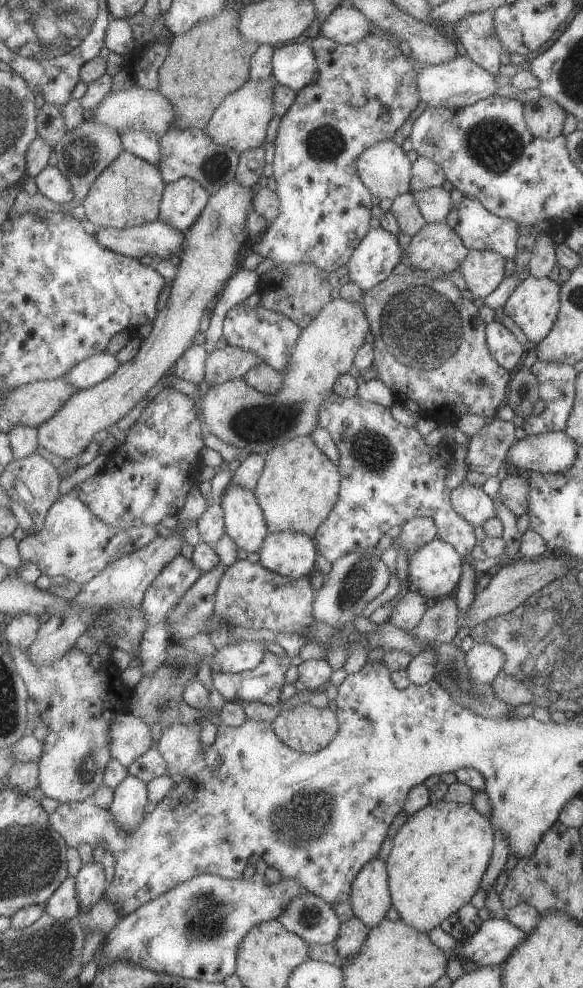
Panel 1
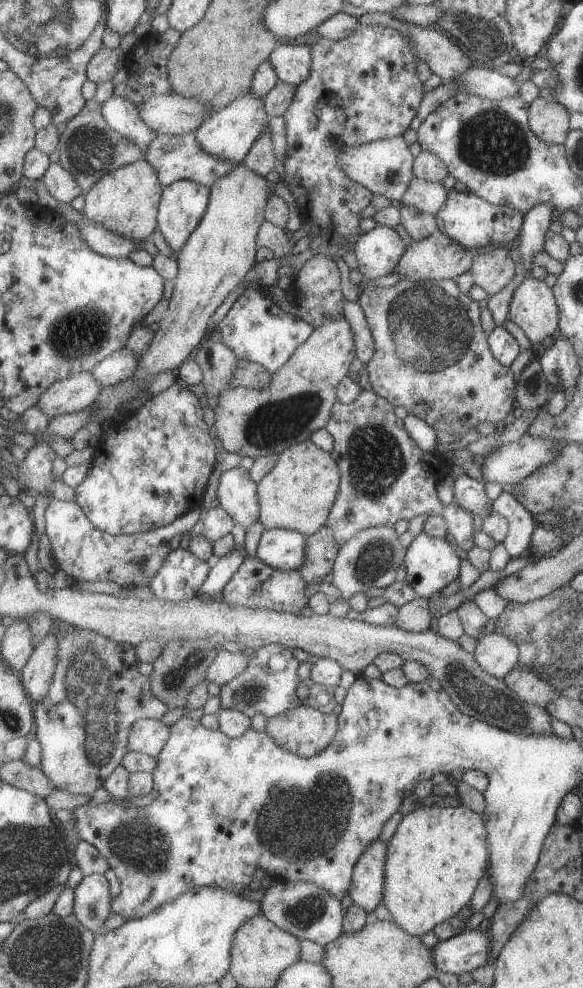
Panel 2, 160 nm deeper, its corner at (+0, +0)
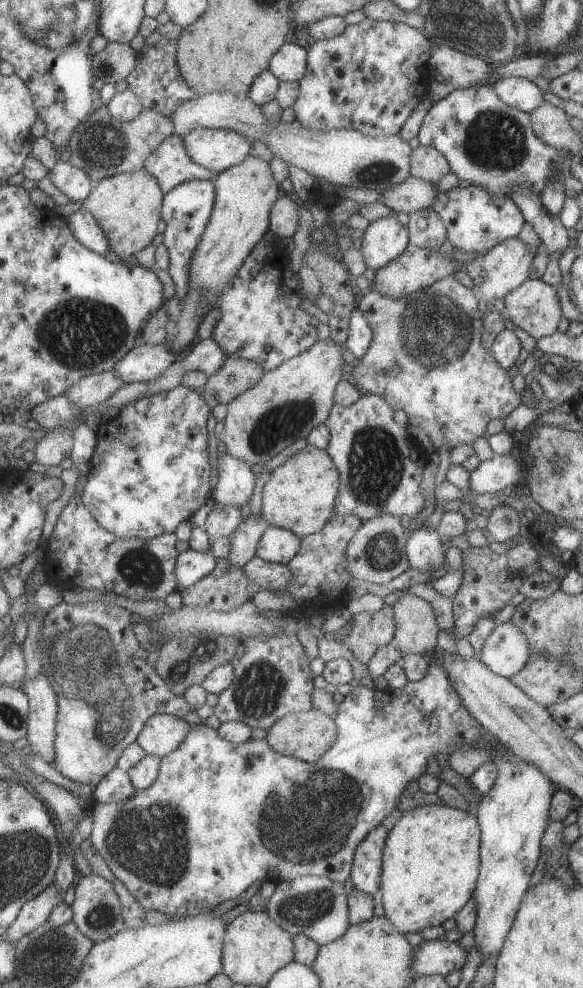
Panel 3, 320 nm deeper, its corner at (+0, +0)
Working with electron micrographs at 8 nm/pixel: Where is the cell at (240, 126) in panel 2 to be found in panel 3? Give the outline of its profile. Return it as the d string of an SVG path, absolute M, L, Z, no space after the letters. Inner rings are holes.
M195 127L183 137L183 142L190 157L215 174L251 154L251 142L230 130Z

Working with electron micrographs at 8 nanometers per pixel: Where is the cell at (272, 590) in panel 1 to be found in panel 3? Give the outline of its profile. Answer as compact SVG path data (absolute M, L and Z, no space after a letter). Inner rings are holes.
M257 556L242 566L245 576L263 590L274 592L290 579L288 565L264 561Z

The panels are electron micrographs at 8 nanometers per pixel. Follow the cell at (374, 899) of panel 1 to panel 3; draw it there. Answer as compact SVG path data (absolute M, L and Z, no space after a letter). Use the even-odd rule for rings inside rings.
M383 825L374 826L354 848L348 885L378 898L382 850L388 831Z

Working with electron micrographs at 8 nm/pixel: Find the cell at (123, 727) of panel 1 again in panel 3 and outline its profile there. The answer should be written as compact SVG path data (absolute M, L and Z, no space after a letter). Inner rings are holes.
M161 712L147 721L137 742L148 754L166 757L187 740L193 729L194 725L189 724L183 717Z

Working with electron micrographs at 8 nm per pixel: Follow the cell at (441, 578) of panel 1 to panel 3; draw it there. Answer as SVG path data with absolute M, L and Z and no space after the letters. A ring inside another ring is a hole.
M425 525L418 526L406 538L406 557L411 568L428 571L434 569L436 566L441 566L443 561L447 560L446 554L441 551L442 544L440 534L434 527L425 527Z

